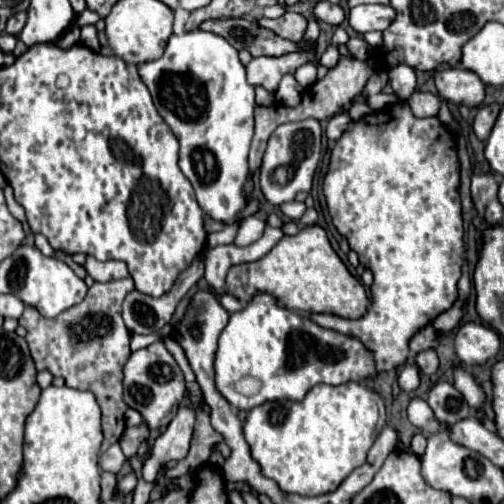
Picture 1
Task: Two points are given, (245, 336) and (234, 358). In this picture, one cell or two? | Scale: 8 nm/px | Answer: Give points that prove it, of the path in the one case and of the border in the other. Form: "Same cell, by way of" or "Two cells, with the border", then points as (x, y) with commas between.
Same cell, by way of (239, 347)

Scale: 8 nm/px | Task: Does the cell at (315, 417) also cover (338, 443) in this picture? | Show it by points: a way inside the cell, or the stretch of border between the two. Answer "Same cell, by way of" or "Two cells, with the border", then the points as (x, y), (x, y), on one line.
Same cell, by way of (328, 430)

